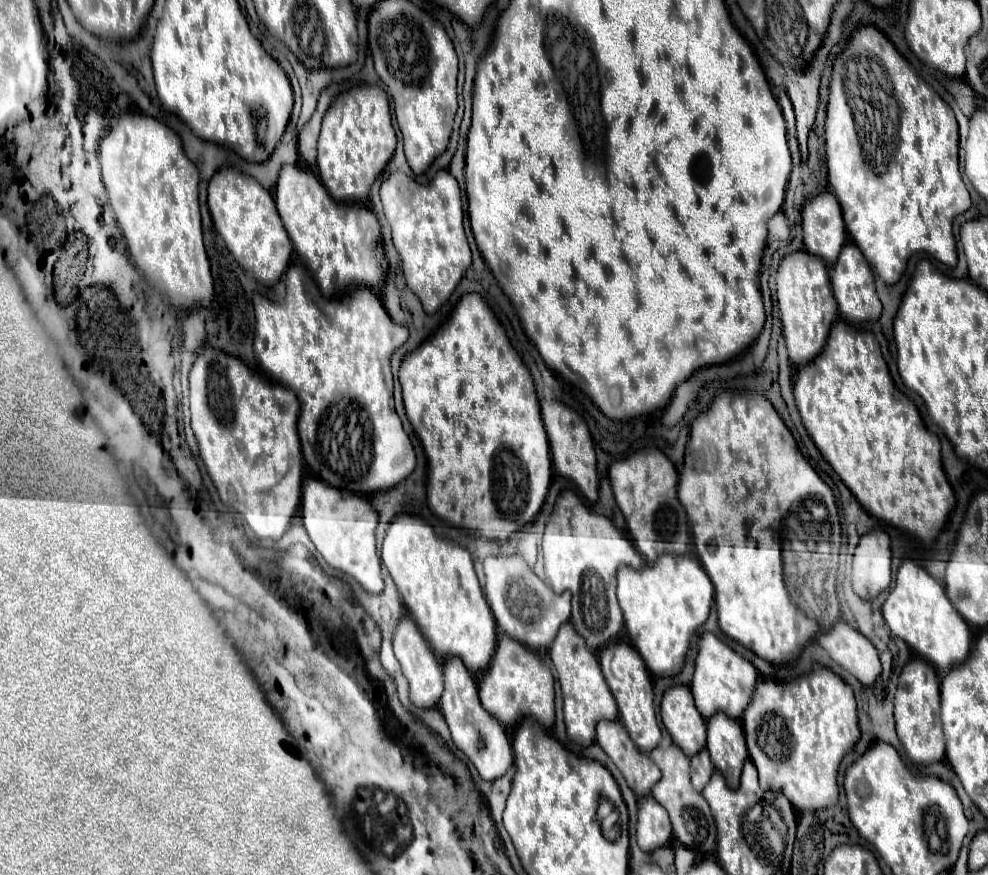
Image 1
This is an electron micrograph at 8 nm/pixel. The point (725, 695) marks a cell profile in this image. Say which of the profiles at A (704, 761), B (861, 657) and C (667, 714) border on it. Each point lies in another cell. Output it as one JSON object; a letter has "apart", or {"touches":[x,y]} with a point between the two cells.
{"A":"apart","B":"apart","C":{"touches":[695,705]}}

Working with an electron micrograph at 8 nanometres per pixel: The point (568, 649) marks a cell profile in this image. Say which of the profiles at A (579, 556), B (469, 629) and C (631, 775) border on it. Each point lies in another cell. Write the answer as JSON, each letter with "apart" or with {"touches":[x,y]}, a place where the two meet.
{"A":{"touches":[582,637]},"B":"apart","C":{"touches":[597,723]}}

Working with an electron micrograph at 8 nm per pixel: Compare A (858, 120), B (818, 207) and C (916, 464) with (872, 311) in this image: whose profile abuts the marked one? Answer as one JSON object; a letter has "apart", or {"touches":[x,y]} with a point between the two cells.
{"A":{"touches":[864,256]},"B":{"touches":[839,253]},"C":{"touches":[846,320]}}

